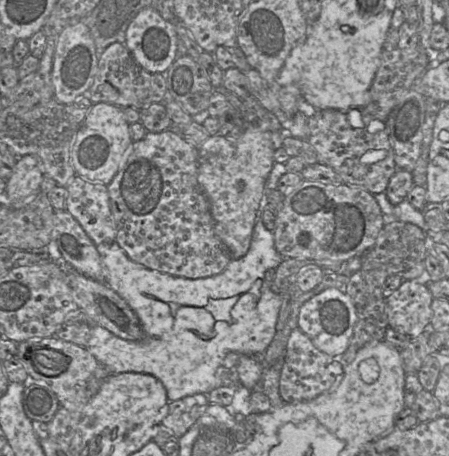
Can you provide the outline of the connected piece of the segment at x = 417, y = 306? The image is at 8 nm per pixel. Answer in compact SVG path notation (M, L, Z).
M404 280L385 299L389 326L410 338L430 329L433 298L424 280Z

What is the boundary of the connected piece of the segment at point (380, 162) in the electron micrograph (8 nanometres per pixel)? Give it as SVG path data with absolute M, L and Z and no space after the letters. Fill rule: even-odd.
M362 107L362 108L351 108L351 109L358 109L359 110L359 112L361 114L361 119L363 122L362 128L355 128L355 127L350 125L350 123L348 122L348 119L347 119L348 111L340 111L340 110L335 110L335 109L324 109L324 110L310 109L311 110L310 115L307 118L308 127L309 127L309 136L307 138L307 141L315 149L318 162L330 166L333 170L335 170L342 177L343 181L346 184L364 188L365 190L369 191L371 194L377 194L377 193L385 192L390 178L398 169L395 165L394 152L393 152L393 148L392 148L392 145L390 142L388 129L385 125L385 122L380 121L377 118L375 118L373 115L371 115L367 111L366 108Z

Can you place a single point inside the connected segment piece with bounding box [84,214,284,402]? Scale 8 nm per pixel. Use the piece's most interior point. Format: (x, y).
(190, 325)

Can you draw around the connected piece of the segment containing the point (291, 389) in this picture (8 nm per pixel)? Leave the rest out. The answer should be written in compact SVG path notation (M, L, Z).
M299 328L288 338L279 379L279 393L284 403L296 403L316 398L332 389L344 374L344 363L315 347L311 339Z

